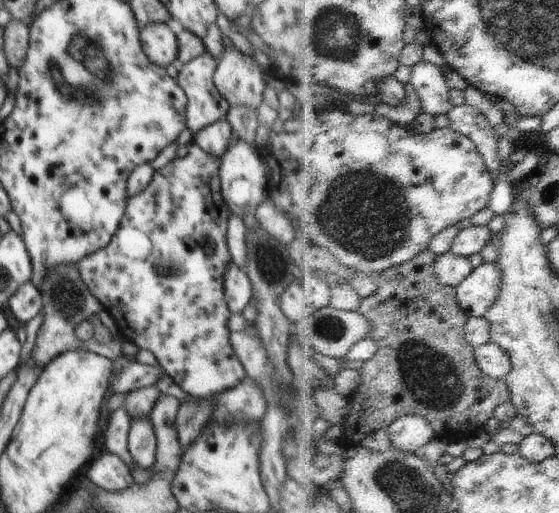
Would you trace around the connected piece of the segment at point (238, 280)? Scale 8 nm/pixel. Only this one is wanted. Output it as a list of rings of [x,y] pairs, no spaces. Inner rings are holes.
[[[234,264],[224,272],[224,298],[231,314],[240,314],[252,300],[252,284],[248,275]]]

